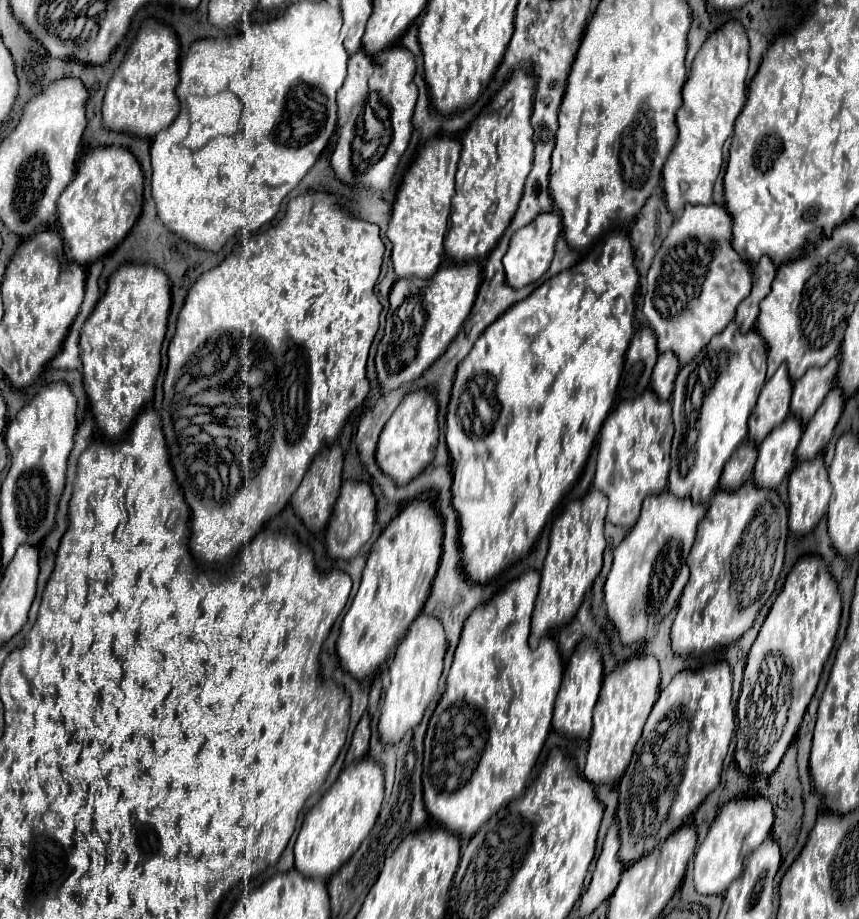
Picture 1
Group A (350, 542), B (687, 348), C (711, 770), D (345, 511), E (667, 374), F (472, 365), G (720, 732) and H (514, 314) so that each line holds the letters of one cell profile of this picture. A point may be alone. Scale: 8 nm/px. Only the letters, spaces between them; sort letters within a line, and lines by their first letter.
A D
B
C G
E
F H

